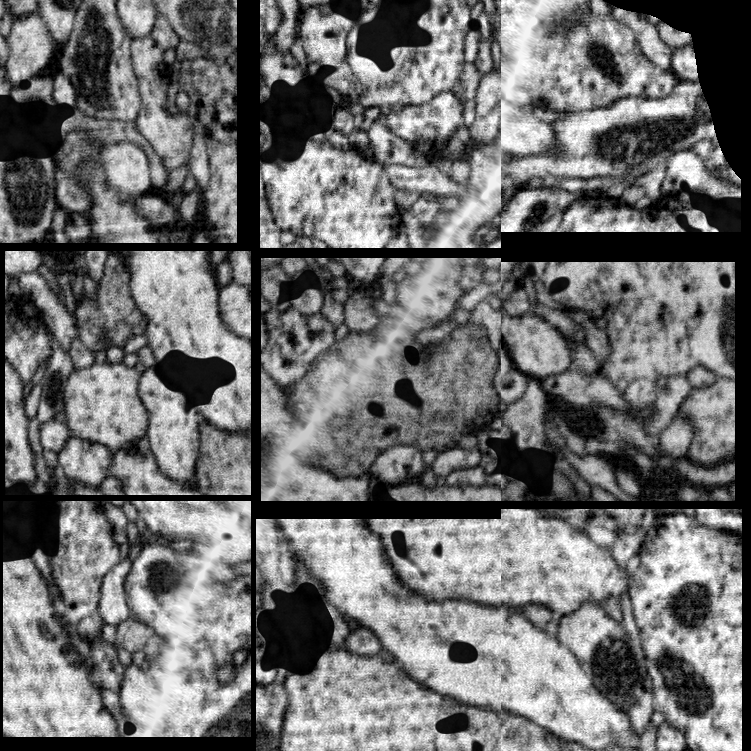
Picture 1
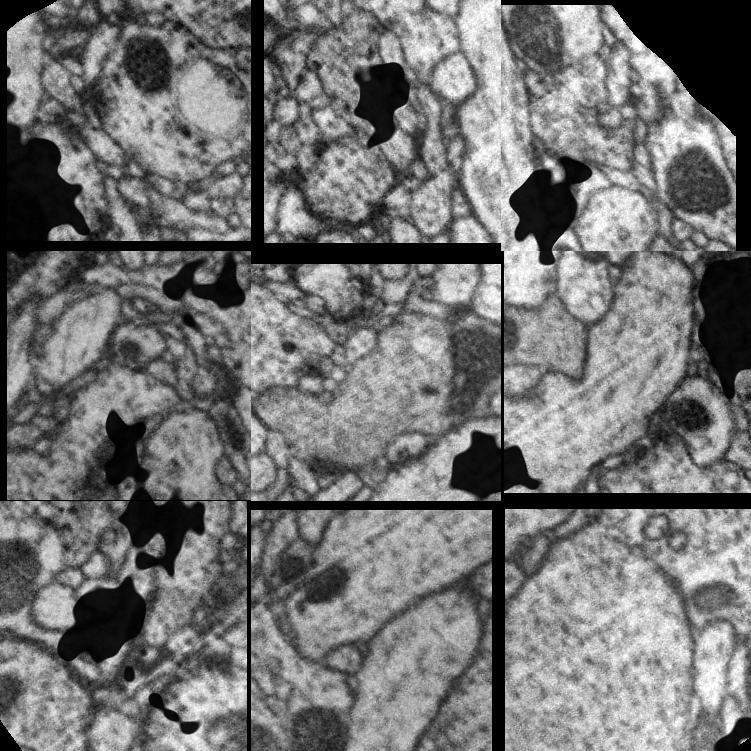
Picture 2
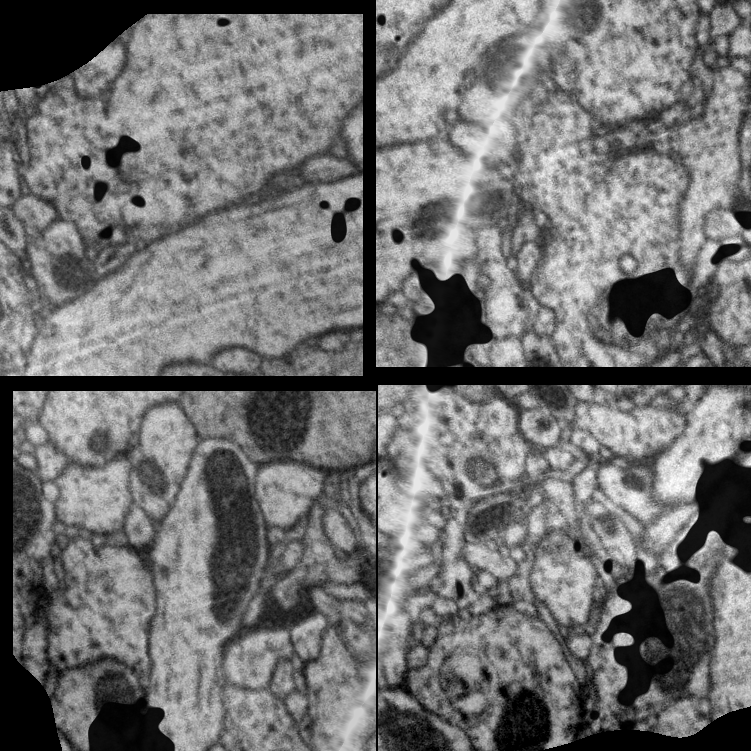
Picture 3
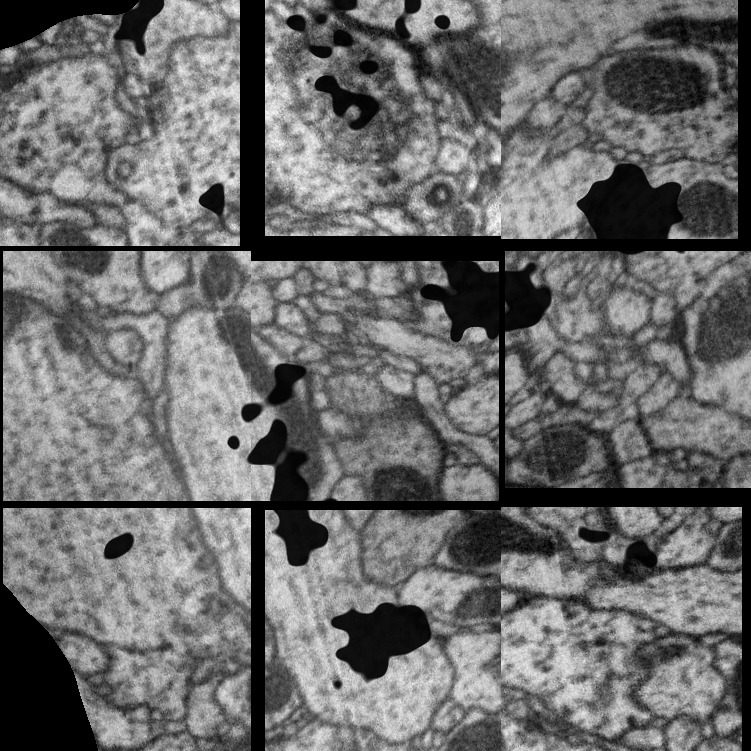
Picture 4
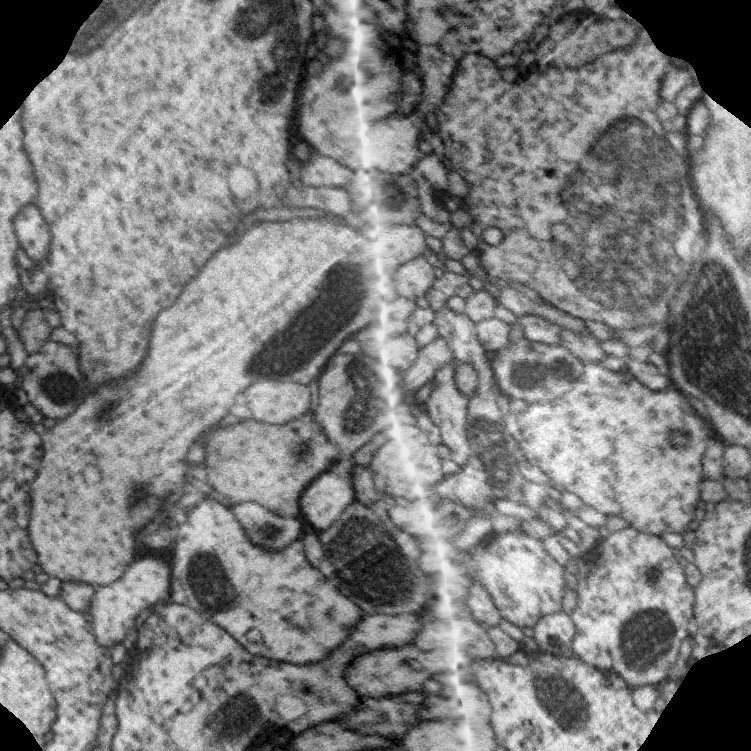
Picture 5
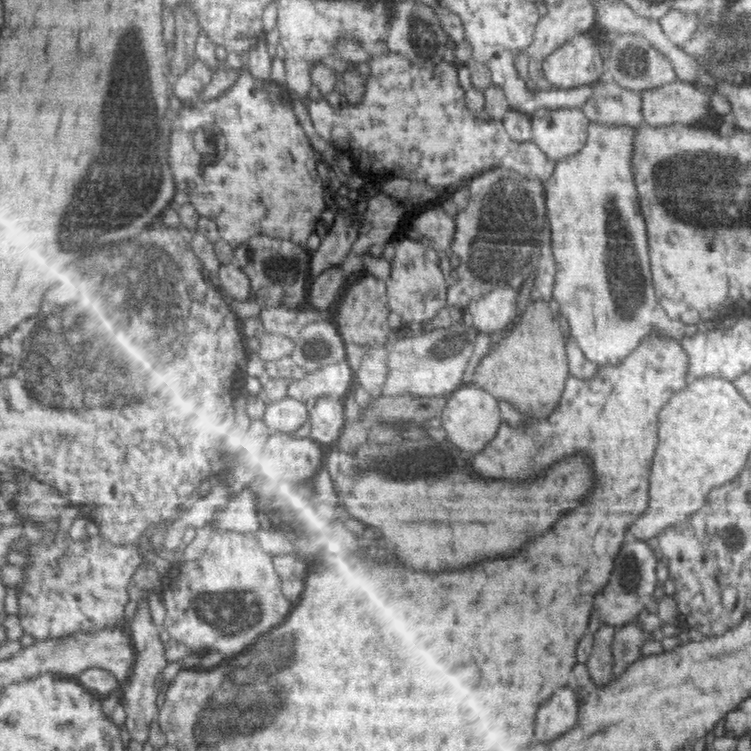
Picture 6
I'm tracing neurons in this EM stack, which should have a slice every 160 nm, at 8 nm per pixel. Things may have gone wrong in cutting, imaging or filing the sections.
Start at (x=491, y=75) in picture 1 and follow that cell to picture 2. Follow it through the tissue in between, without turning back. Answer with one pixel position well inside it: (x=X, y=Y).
(x=171, y=211)

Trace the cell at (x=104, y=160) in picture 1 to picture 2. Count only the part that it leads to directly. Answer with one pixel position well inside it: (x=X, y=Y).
(x=454, y=79)

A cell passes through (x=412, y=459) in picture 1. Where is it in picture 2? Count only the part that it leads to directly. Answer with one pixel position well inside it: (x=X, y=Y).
(x=411, y=445)

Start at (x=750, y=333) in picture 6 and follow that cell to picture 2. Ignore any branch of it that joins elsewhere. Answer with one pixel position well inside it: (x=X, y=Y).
(x=616, y=223)

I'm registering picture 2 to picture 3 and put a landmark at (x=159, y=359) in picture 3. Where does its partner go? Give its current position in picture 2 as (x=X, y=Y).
(x=582, y=348)

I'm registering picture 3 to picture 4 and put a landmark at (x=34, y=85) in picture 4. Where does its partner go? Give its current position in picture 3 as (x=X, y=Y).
(x=655, y=23)

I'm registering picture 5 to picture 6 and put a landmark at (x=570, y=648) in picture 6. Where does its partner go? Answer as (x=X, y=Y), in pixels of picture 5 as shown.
(x=66, y=308)

